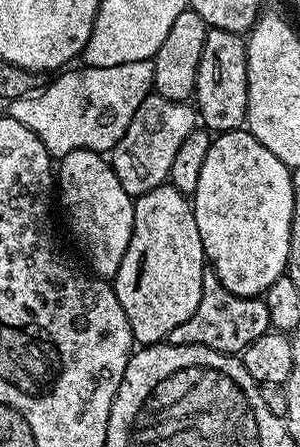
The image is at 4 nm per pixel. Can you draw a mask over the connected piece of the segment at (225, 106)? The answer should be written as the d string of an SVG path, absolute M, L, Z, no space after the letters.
M206 29L203 52L199 56L195 110L199 122L210 132L240 130L246 125L247 112L247 52L246 39L235 32Z

